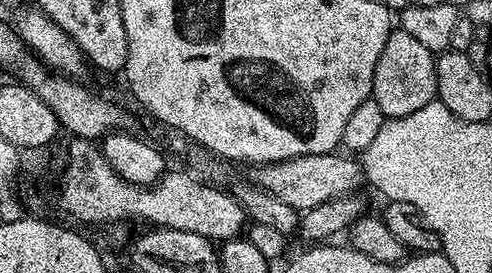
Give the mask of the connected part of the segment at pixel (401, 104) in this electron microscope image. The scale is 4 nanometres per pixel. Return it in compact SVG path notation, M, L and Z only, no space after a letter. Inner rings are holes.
M391 31L372 78L372 98L386 117L416 114L416 110L424 110L428 102L435 100L438 95L435 59L435 53L430 52L428 46L422 45L417 38L412 38L412 34Z

